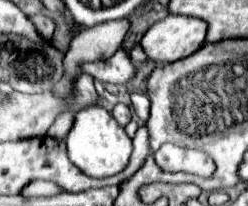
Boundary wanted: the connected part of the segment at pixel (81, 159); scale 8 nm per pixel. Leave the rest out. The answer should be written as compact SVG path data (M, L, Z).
M87 106L75 112L73 126L67 134L67 154L69 154L69 160L87 176L105 178L105 176L121 172L129 162L131 150L133 150L131 138L115 122L111 112L107 112L101 106Z

